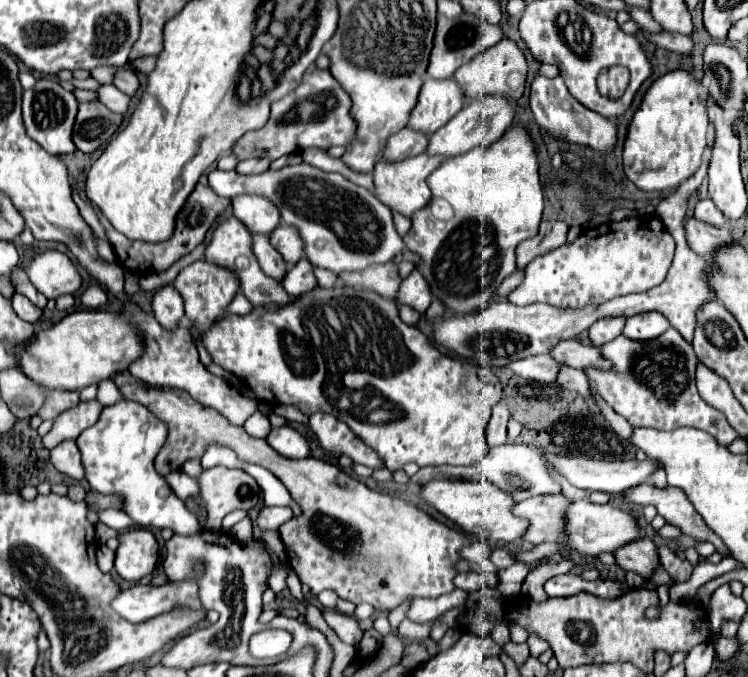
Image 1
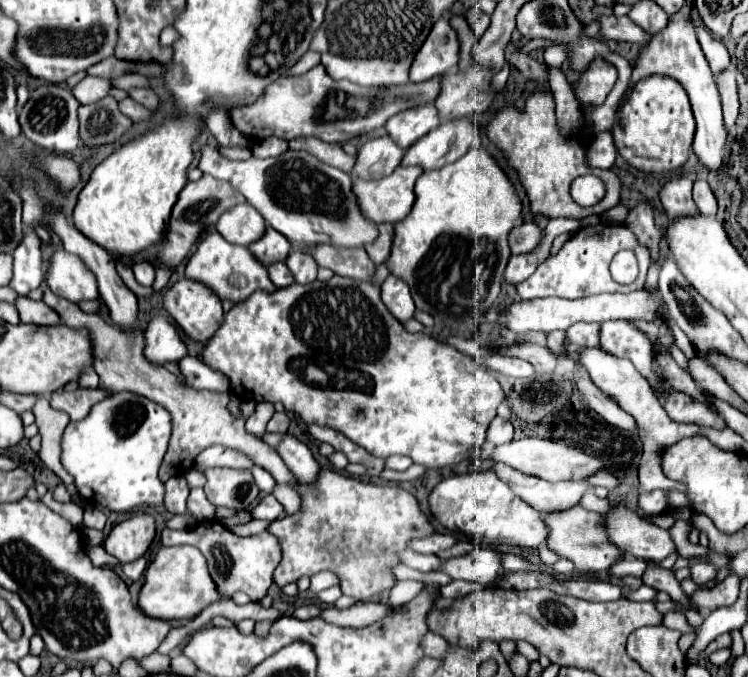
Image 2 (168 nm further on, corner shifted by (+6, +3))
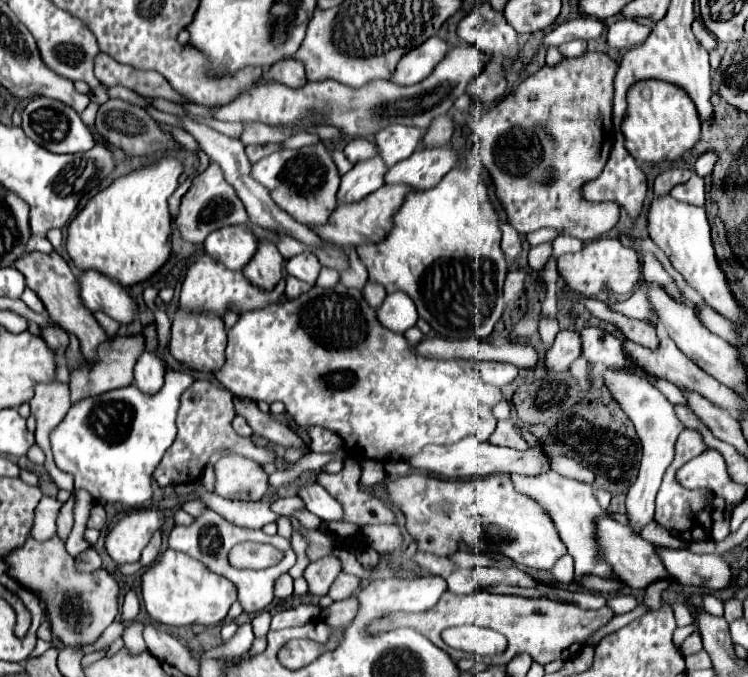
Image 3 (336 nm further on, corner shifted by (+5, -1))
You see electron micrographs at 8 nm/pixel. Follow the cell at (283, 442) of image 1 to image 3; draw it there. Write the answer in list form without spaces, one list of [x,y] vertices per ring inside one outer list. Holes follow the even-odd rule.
[[[319,483],[301,485],[299,497],[305,501],[307,511],[317,515],[321,521],[341,521],[343,519],[343,507]]]

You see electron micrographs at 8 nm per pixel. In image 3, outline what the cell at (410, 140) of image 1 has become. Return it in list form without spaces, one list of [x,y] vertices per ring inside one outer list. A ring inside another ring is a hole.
[[[377,155],[375,159],[357,163],[349,173],[341,177],[341,187],[337,193],[337,203],[355,203],[369,193],[377,191],[383,185],[383,177],[387,173],[385,163]]]

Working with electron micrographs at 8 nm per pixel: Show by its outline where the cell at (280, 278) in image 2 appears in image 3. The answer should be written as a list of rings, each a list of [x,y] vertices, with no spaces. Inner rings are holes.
[[[291,275],[287,277],[287,287],[285,287],[285,295],[287,295],[287,299],[291,299],[291,297],[299,297],[299,293],[307,293],[307,289],[311,289],[311,285],[307,285],[307,283],[303,283],[303,281],[291,277]]]

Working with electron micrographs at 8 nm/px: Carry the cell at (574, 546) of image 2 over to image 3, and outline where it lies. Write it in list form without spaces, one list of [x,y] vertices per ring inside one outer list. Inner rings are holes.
[[[601,517],[597,521],[597,539],[599,539],[599,547],[603,549],[603,557],[607,559],[607,563],[613,567],[615,573],[619,573],[619,577],[631,589],[645,589],[651,583],[659,581],[659,579],[677,581],[675,577],[671,577],[663,569],[663,563],[659,563],[659,555],[653,549],[653,545],[649,541],[645,541],[643,537],[635,535],[627,525],[621,525],[615,519],[611,519],[611,517]]]

